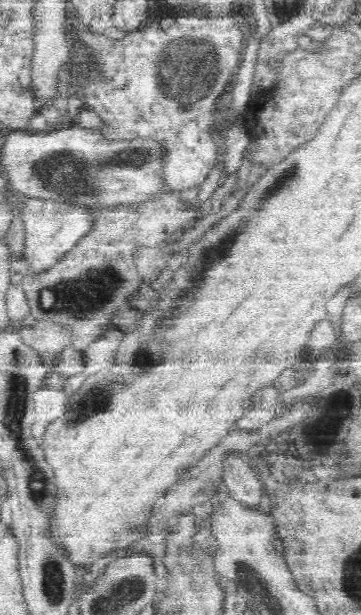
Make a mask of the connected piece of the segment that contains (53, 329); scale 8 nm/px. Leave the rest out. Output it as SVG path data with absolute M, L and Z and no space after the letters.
M37 322L33 327L24 326L18 334L24 338L29 346L38 350L38 353L42 355L44 364L49 366L55 362L52 356L60 355L62 348L70 344L70 337L72 336L70 330L40 322Z

